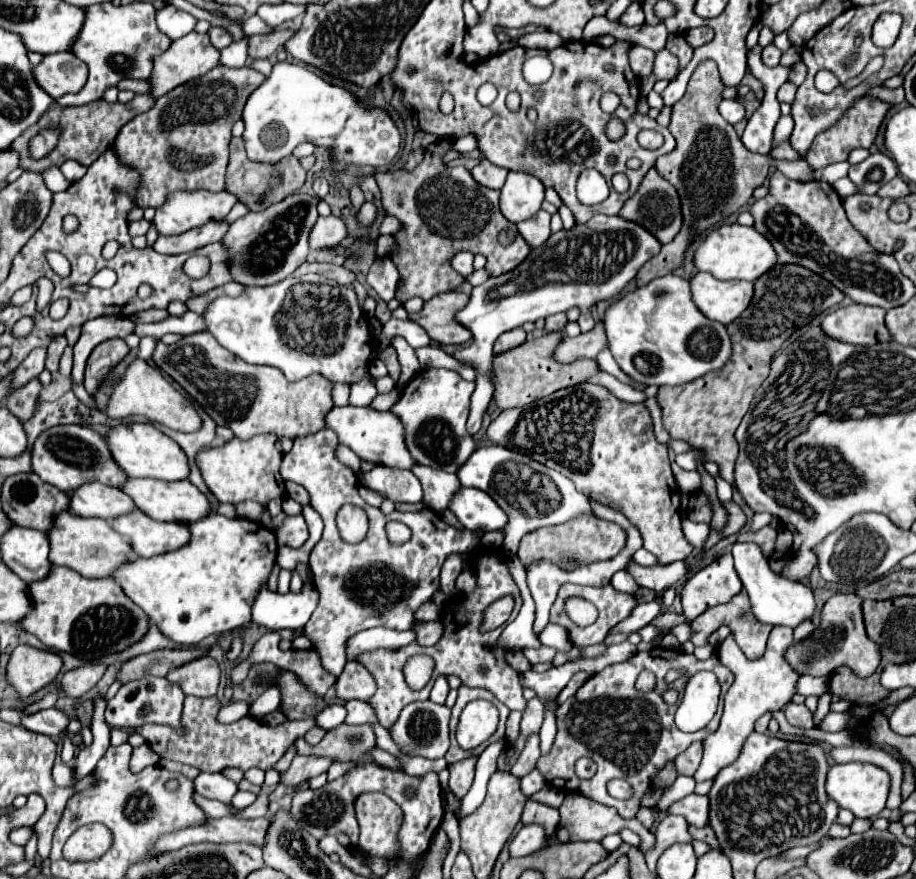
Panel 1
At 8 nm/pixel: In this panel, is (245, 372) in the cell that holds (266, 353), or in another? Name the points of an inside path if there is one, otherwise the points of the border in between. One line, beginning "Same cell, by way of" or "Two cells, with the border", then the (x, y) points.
Two cells, with the border (208, 330), (222, 347), (231, 351), (240, 359), (246, 361), (246, 363), (278, 368), (289, 382), (298, 382), (310, 375), (320, 374), (334, 383)

